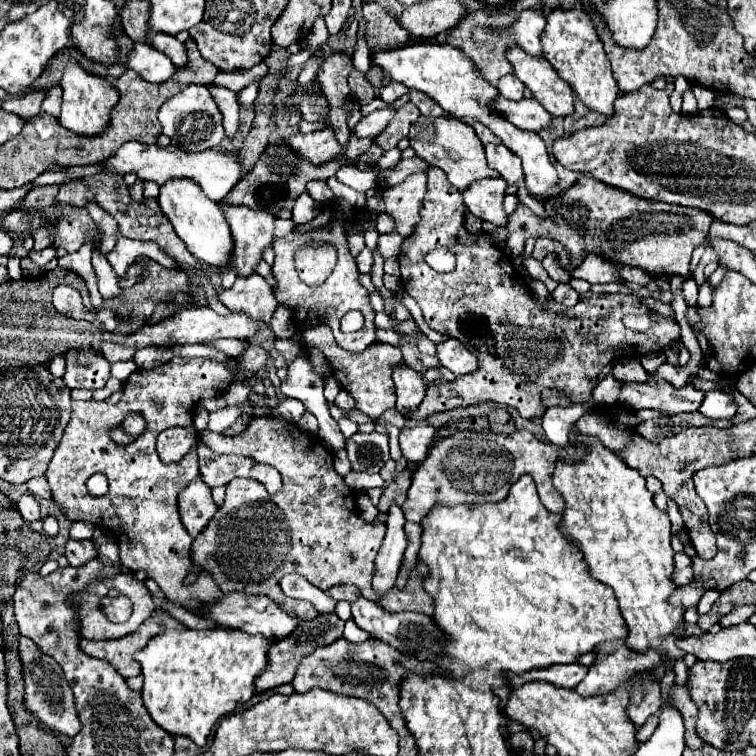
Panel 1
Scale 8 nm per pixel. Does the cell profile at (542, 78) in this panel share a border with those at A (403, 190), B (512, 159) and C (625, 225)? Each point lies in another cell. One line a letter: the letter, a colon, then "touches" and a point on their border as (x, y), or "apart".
A: apart
B: apart
C: apart

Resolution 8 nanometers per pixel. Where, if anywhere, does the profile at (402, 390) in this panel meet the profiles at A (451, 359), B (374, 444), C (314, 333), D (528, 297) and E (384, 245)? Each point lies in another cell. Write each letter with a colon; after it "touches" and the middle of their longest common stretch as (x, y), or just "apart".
A: apart
B: apart
C: touches (393, 382)
D: touches (420, 402)
E: apart

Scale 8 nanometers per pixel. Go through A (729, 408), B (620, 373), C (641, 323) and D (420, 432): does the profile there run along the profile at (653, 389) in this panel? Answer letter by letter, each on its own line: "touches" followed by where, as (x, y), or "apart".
A: touches (701, 401)
B: touches (637, 380)
C: apart
D: apart

